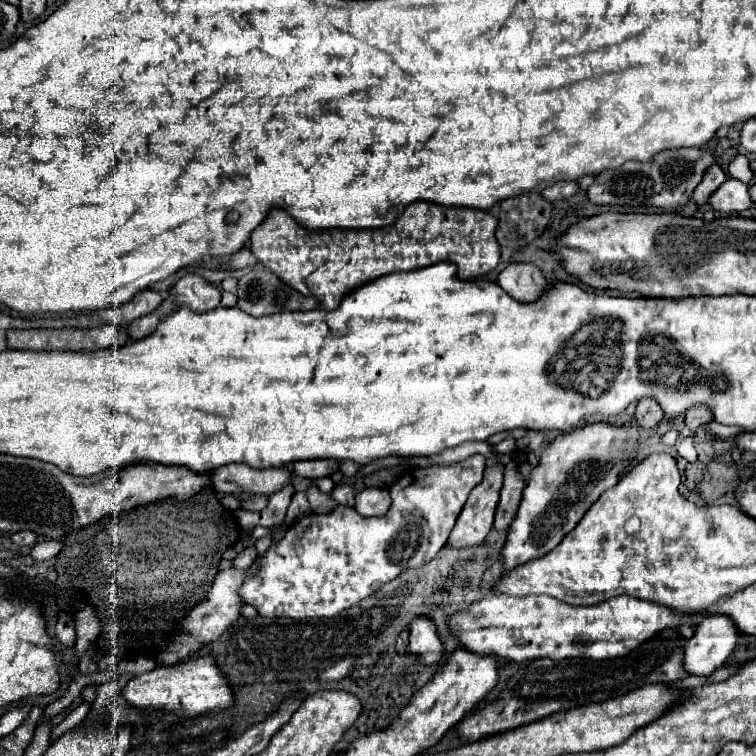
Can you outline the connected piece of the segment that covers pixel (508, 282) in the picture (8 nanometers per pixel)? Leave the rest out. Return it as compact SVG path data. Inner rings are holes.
M513 263L499 273L497 283L519 303L537 301L549 289L543 273L531 263Z

